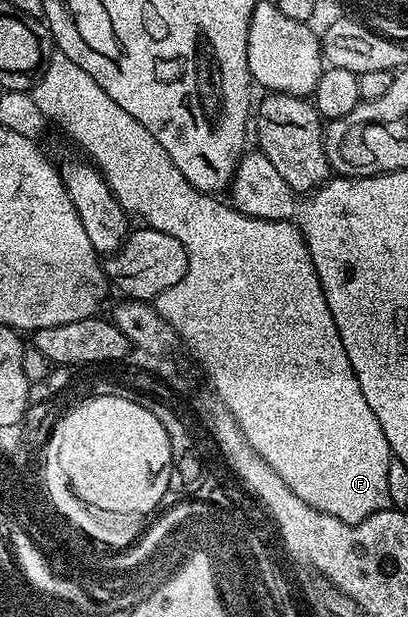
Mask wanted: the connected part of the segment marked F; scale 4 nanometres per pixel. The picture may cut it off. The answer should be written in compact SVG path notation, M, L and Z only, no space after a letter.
M56 50L51 54L42 70L42 76L33 86L32 97L47 121L54 123L55 120L87 152L85 155L102 173L103 179L108 182L108 186L114 192L114 197L118 199L126 213L134 215L135 212L136 215L143 216L146 219L143 221L149 227L172 234L172 238L180 238L180 242L186 247L188 274L184 274L184 278L180 278L180 282L176 282L176 286L168 286L168 290L164 290L154 297L152 301L154 309L171 329L175 328L178 331L179 338L187 344L185 347L189 352L200 357L198 363L205 362L206 368L210 369L211 376L216 379L222 397L225 397L230 408L237 413L238 420L241 420L246 436L253 441L254 447L262 452L263 457L271 459L271 464L278 470L280 479L283 480L288 492L294 495L293 499L307 503L318 512L332 514L345 524L353 525L372 514L383 512L385 508L391 507L388 494L388 462L392 458L392 453L388 446L388 438L384 438L384 430L380 430L380 422L376 418L376 414L372 414L372 406L368 406L368 398L364 398L364 390L360 390L360 382L352 370L352 362L348 362L344 342L340 342L340 330L336 330L336 318L332 318L332 310L328 310L328 302L324 298L324 290L320 286L316 266L312 262L312 254L308 250L306 239L302 237L302 231L299 230L297 224L289 220L260 220L253 216L246 216L229 203L221 204L218 201L221 199L198 192L188 182L188 178L184 178L184 174L180 174L176 162L172 162L172 158L166 153L164 146L160 146L160 142L156 142L156 138L152 138L152 134L148 134L148 130L144 130L144 126L140 126L140 122L136 122L136 118L132 118L132 114L120 110L120 106L116 106L116 102L112 102L112 98L108 98L108 94L104 94L104 90L100 90L100 86L96 86L96 78L92 78L92 74L88 74L88 70L80 70L80 66L76 66L76 62L72 62L72 58L68 58L63 52Z

